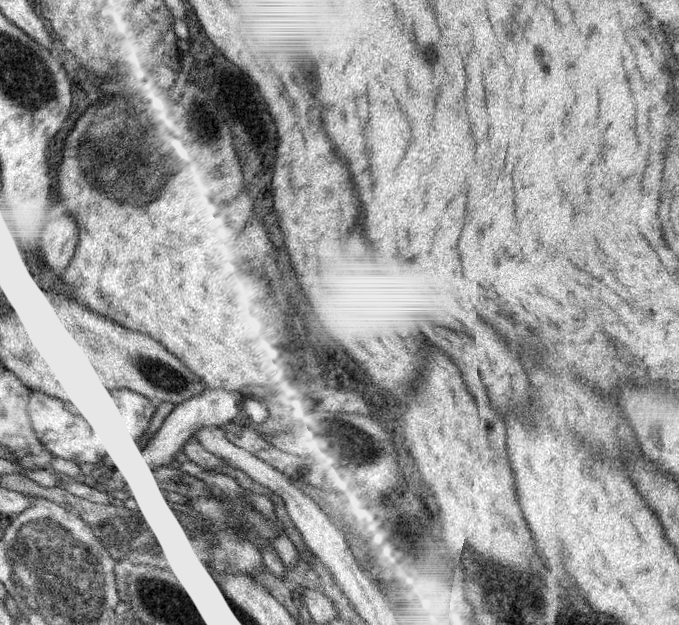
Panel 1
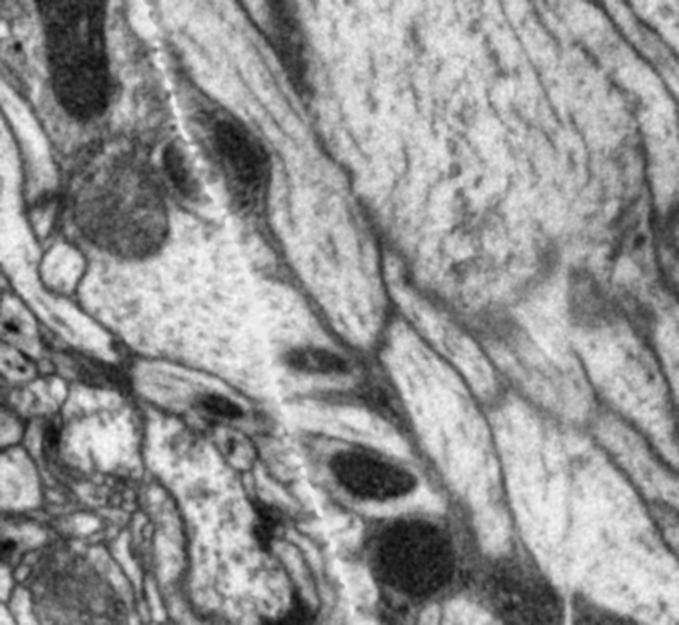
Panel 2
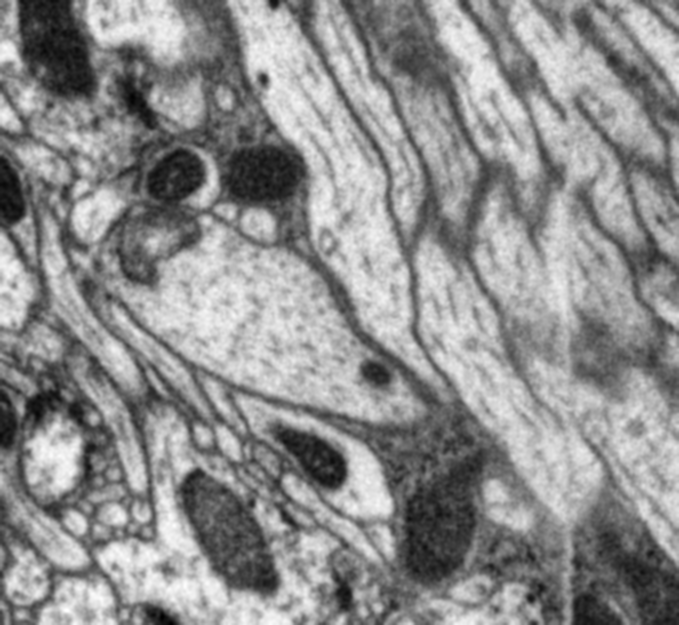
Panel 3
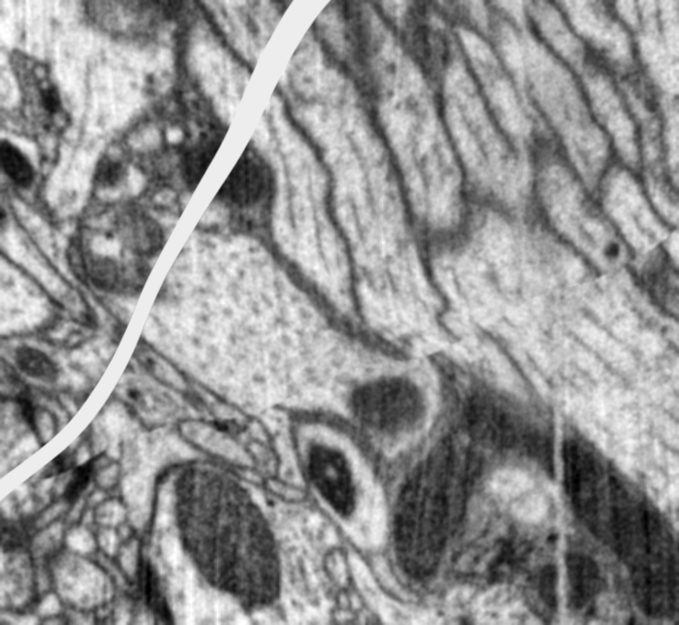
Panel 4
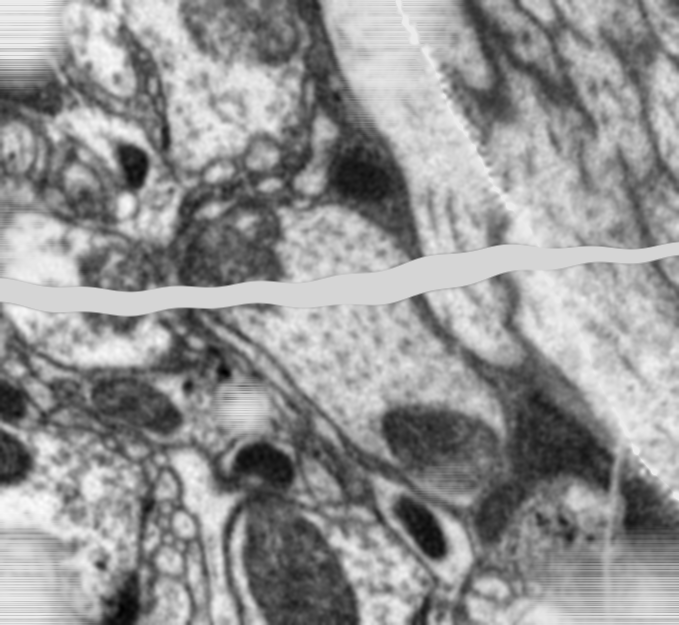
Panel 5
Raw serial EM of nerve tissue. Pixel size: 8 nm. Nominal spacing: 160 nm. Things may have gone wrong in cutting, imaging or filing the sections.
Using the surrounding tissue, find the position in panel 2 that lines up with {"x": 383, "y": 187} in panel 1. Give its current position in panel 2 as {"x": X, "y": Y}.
{"x": 369, "y": 204}

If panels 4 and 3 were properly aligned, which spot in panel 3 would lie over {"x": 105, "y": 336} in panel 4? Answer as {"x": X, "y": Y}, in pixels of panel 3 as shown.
{"x": 141, "y": 339}

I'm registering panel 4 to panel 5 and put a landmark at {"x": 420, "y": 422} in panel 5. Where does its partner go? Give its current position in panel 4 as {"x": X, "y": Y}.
{"x": 376, "y": 385}

